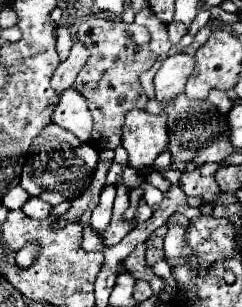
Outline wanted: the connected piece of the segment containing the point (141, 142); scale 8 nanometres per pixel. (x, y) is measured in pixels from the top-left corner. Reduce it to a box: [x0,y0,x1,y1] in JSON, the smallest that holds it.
[122,109,168,175]

